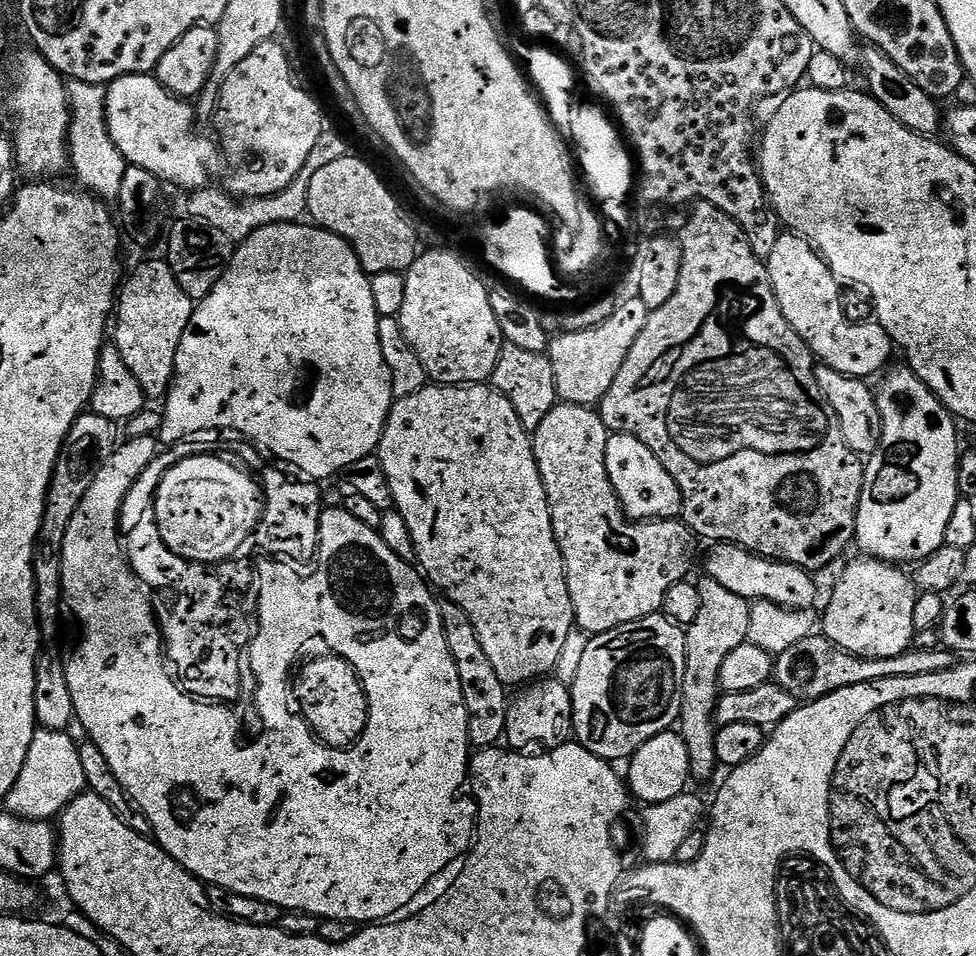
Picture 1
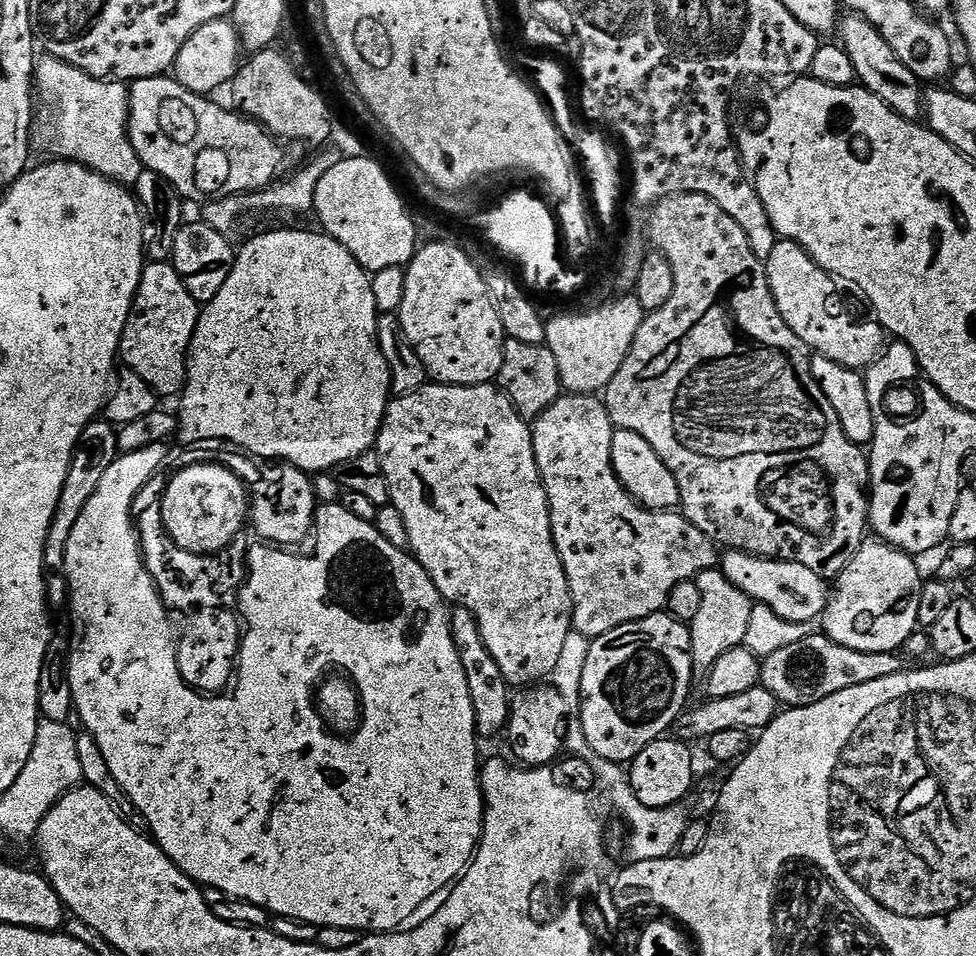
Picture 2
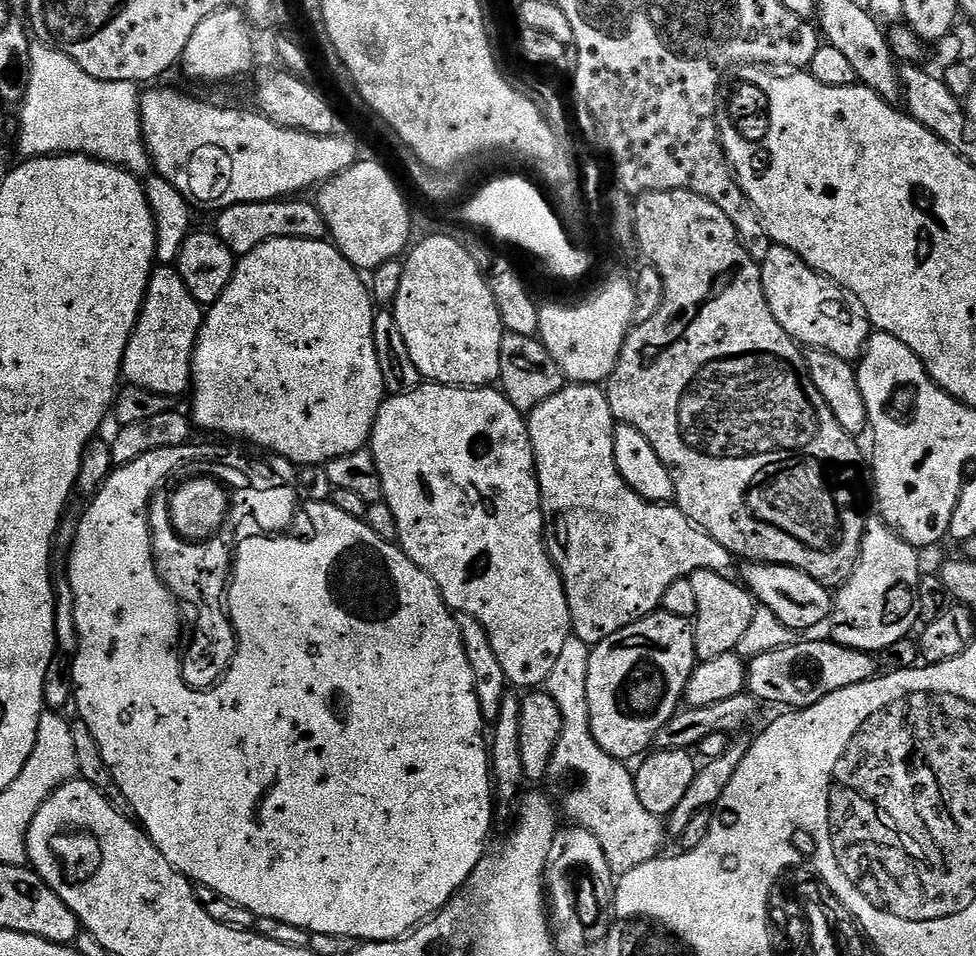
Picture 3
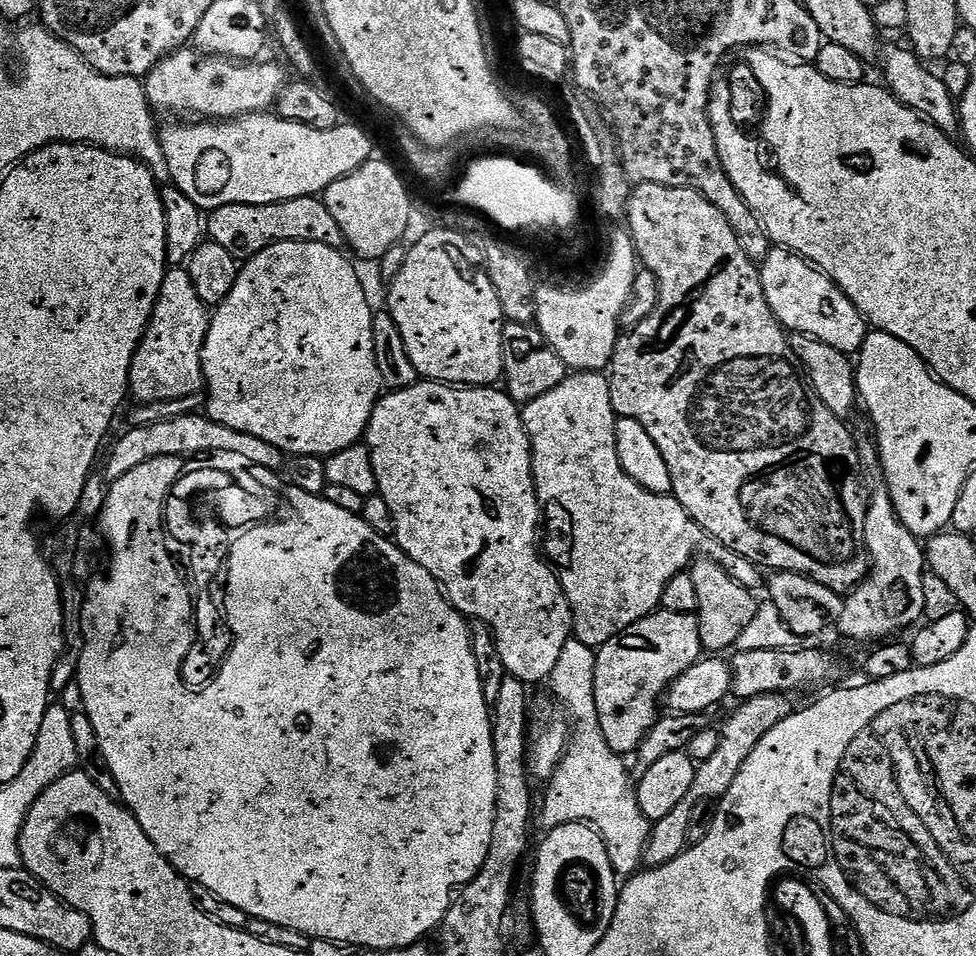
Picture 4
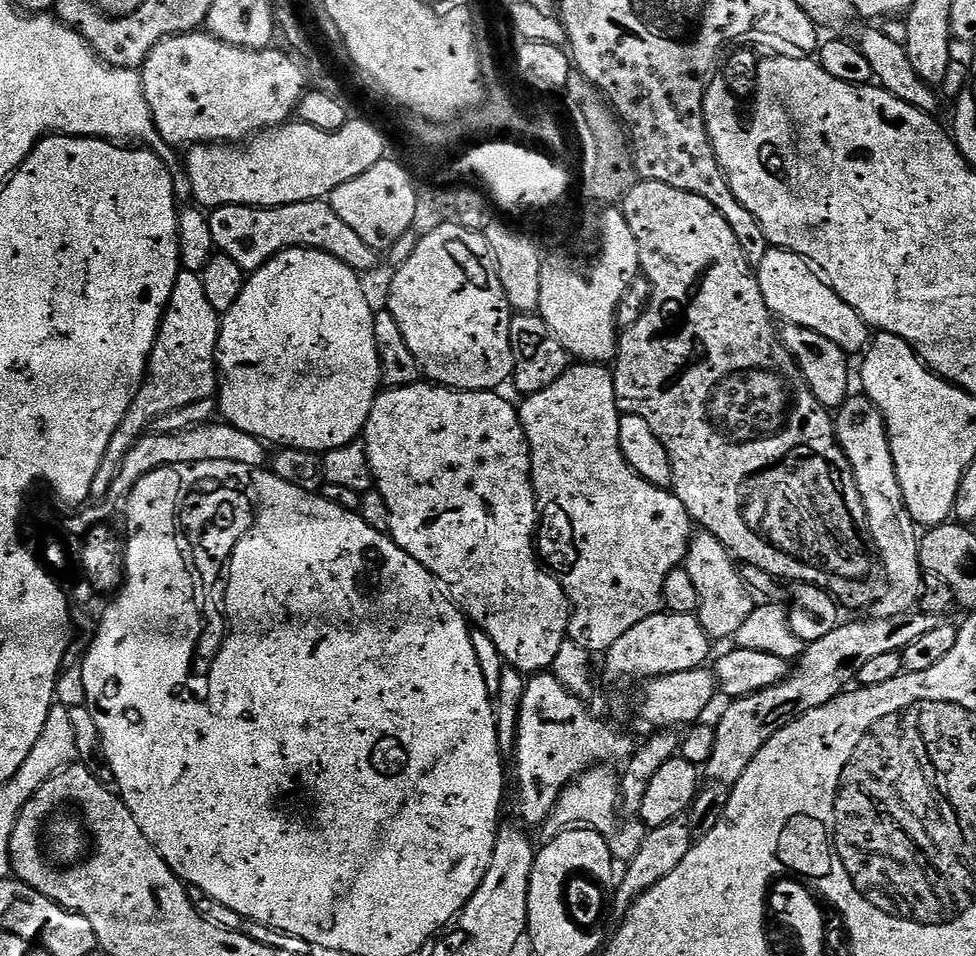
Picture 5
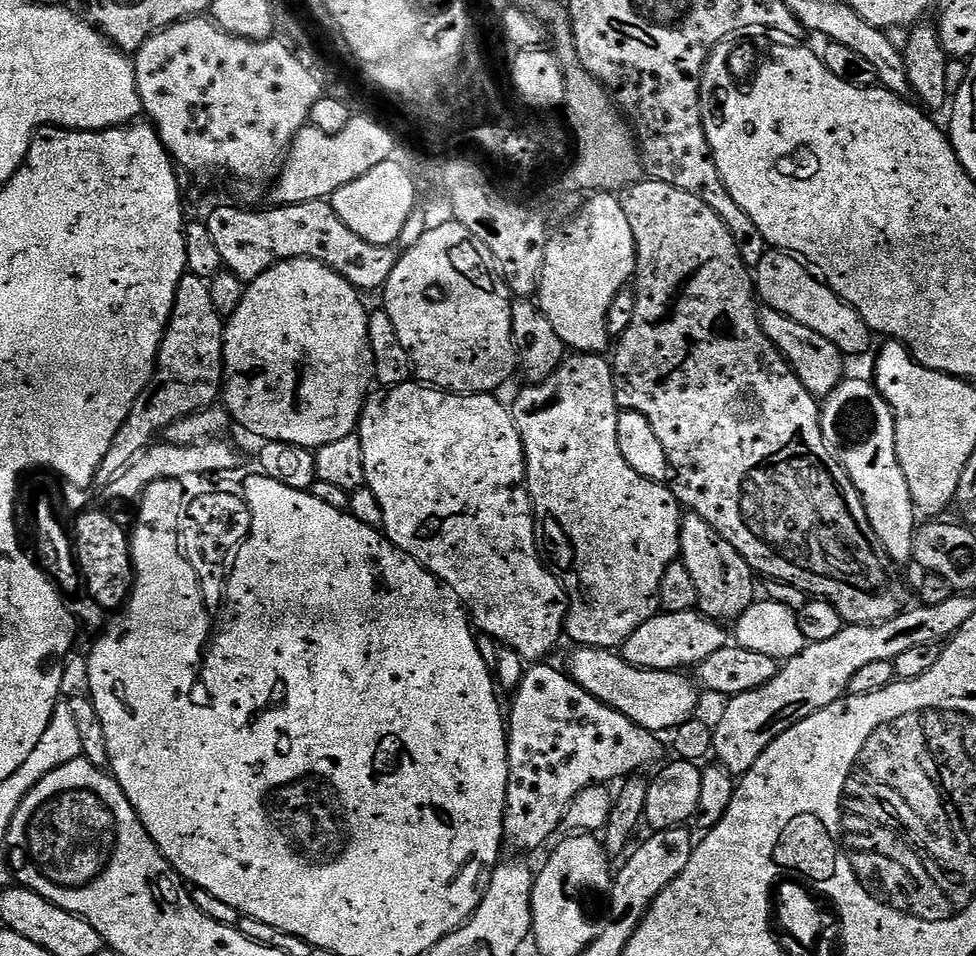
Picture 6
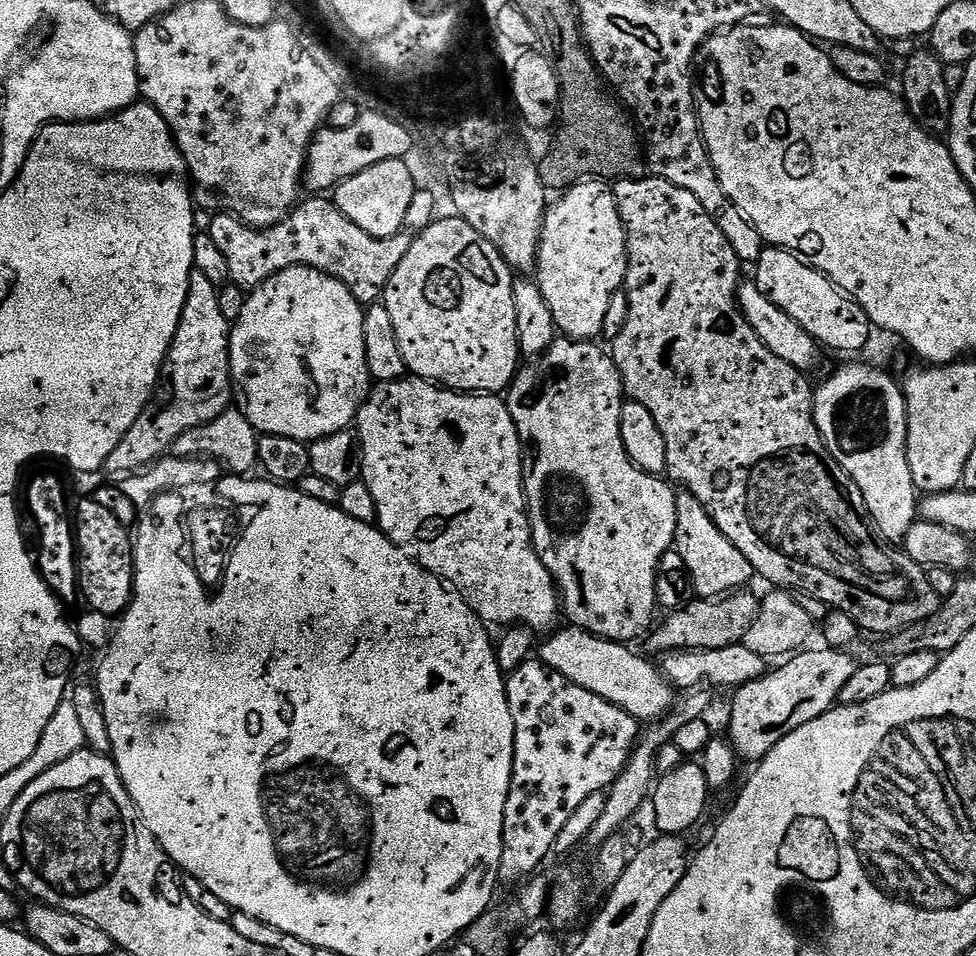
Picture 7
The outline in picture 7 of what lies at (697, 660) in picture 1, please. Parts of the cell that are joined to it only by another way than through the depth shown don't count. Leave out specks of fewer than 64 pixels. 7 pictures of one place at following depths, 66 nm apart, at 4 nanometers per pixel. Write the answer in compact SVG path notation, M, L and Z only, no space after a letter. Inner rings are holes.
M687 490L677 491L676 494L676 538L674 551L682 554L686 567L690 569L690 578L694 578L694 590L700 598L719 598L743 589L751 580L754 573L750 562L746 562L746 554L714 526L714 518L706 514L706 506L694 498Z

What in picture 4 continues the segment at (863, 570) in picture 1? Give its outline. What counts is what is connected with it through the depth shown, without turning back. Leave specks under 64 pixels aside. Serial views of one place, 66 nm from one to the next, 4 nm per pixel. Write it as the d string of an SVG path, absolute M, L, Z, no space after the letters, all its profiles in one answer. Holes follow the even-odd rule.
M880 486L880 489L878 489L877 492L873 494L873 496L871 493L870 499L867 501L867 506L868 509L866 510L866 522L864 523L864 545L868 547L868 554L870 557L870 571L861 584L857 584L855 588L851 589L851 591L847 593L846 599L844 600L844 609L842 610L842 614L838 621L838 627L840 627L840 632L842 635L849 636L849 638L852 640L876 640L872 642L880 642L885 638L895 637L892 635L894 635L895 632L900 631L902 628L910 627L909 629L911 629L913 625L917 623L915 620L920 620L924 615L922 584L923 576L926 571L925 549L922 547L921 541L918 539L918 537L910 530L906 530L906 526L896 516L894 502L890 498L887 487Z

